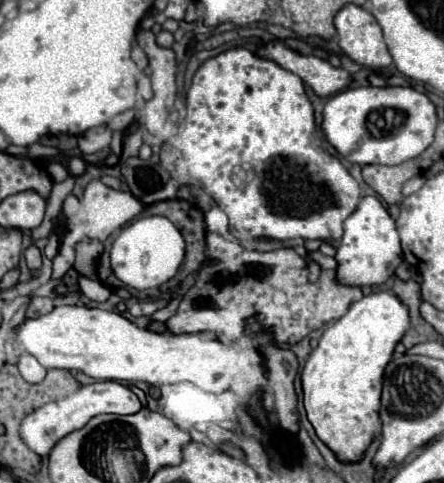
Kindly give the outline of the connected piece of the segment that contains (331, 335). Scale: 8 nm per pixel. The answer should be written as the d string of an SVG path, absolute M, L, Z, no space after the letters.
M377 291L369 293L363 299L349 305L349 311L327 327L321 335L317 349L309 355L305 369L301 373L303 385L303 403L309 421L313 423L319 439L327 443L337 459L341 461L359 461L369 447L369 443L381 433L379 421L379 399L381 399L381 381L387 363L393 357L395 345L403 339L405 331L409 329L409 307L395 295L393 291Z

